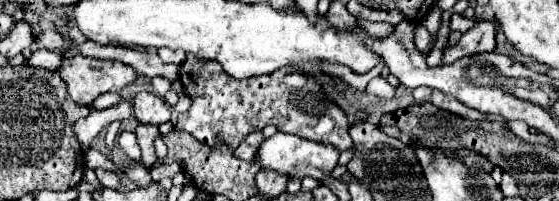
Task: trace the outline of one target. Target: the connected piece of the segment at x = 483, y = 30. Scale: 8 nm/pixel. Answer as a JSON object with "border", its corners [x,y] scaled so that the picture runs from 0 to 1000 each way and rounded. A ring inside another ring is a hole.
{"border":[[[864,100],[853,129],[846,129],[839,159],[832,159],[818,229],[800,239],[792,259],[792,318],[882,249],[886,249],[886,119],[878,100]]]}

